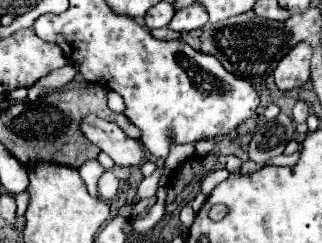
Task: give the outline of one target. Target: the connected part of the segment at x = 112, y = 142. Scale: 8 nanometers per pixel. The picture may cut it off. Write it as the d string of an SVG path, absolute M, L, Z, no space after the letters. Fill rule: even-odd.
M86 115L80 121L80 131L90 143L94 143L100 151L110 155L116 165L136 167L144 161L144 151L140 147L140 141L130 139L112 121L106 121L98 115Z

